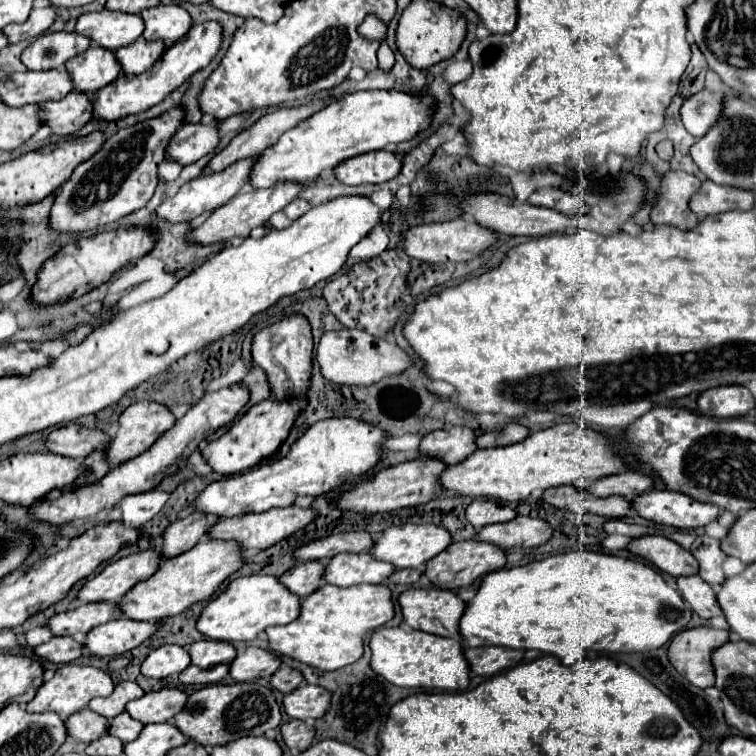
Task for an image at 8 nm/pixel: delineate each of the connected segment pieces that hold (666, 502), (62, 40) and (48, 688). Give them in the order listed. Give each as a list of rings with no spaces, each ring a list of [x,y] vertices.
[[[652,489],[632,501],[632,507],[640,517],[670,525],[676,529],[698,529],[716,521],[720,507],[712,503],[700,503],[684,493],[670,489]]]
[[[48,33],[34,39],[30,47],[22,53],[22,63],[30,71],[46,71],[46,69],[64,69],[66,61],[84,53],[90,47],[90,39],[80,33]]]
[[[62,665],[50,681],[44,681],[42,687],[36,691],[36,697],[26,705],[26,711],[30,713],[44,713],[54,711],[60,713],[60,717],[68,717],[76,711],[82,711],[94,697],[108,697],[114,689],[112,675],[98,669],[98,667],[86,667],[86,665]]]

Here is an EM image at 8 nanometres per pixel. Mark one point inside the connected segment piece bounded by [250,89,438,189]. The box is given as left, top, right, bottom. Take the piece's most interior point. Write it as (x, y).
(364, 121)

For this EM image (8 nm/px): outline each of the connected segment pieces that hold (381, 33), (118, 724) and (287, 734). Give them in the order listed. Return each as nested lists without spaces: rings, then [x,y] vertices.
[[[368,17],[362,25],[360,25],[360,33],[366,39],[384,39],[386,37],[386,27],[382,21],[378,21],[376,17]]]
[[[120,713],[118,717],[114,717],[114,719],[110,721],[108,733],[120,737],[124,743],[130,743],[130,741],[134,741],[134,739],[140,735],[142,727],[144,727],[144,725],[140,725],[140,721],[132,719],[128,713]]]
[[[290,719],[288,723],[282,725],[284,743],[292,749],[294,755],[300,751],[306,751],[312,745],[314,735],[316,735],[316,729],[300,719]]]

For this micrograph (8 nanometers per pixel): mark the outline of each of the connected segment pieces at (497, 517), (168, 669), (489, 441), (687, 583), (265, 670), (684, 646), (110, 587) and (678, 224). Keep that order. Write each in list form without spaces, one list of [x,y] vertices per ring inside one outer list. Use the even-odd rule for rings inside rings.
[[[474,499],[468,509],[466,517],[474,527],[486,527],[493,523],[506,523],[516,517],[516,511],[510,509],[508,505],[500,505],[492,499]]]
[[[162,645],[154,649],[142,663],[142,673],[146,677],[164,679],[174,673],[184,671],[190,665],[190,655],[180,645]]]
[[[512,421],[508,425],[504,425],[498,431],[490,431],[490,433],[482,433],[476,439],[478,447],[504,447],[504,445],[514,445],[518,441],[524,441],[530,435],[530,429]]]
[[[698,575],[678,577],[676,585],[678,585],[678,591],[682,593],[682,597],[692,605],[692,609],[702,619],[712,619],[712,617],[722,615],[714,589],[706,581],[702,581]]]
[[[248,647],[242,655],[238,655],[230,665],[230,675],[234,681],[254,681],[260,677],[272,677],[282,659],[266,649],[260,647]]]
[[[698,627],[698,629],[684,629],[680,631],[670,647],[668,657],[678,673],[682,673],[692,685],[696,687],[712,687],[714,685],[714,665],[712,653],[728,643],[726,629],[712,629],[712,627]]]
[[[142,551],[128,555],[106,565],[96,577],[92,577],[78,591],[80,603],[98,603],[98,601],[118,601],[136,587],[140,581],[150,579],[164,561],[160,551]]]
[[[668,171],[662,175],[662,189],[652,209],[654,225],[670,225],[682,231],[694,229],[700,217],[692,213],[690,199],[702,187],[702,181],[684,171]]]

